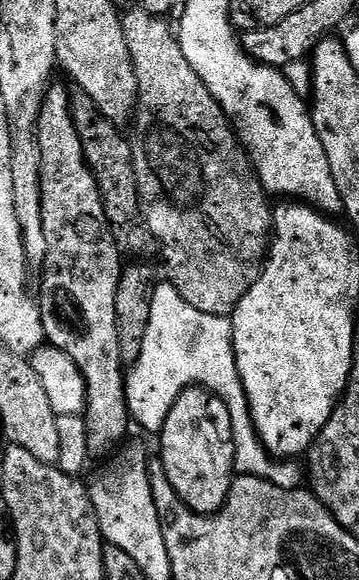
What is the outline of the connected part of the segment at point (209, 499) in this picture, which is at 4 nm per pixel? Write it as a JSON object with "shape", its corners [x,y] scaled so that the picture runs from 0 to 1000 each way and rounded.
{"shape":[[[563,667],[515,671],[476,698],[471,722],[440,748],[448,793],[471,833],[543,884],[604,883],[632,864],[655,814],[655,766],[638,709],[616,686]]]}

